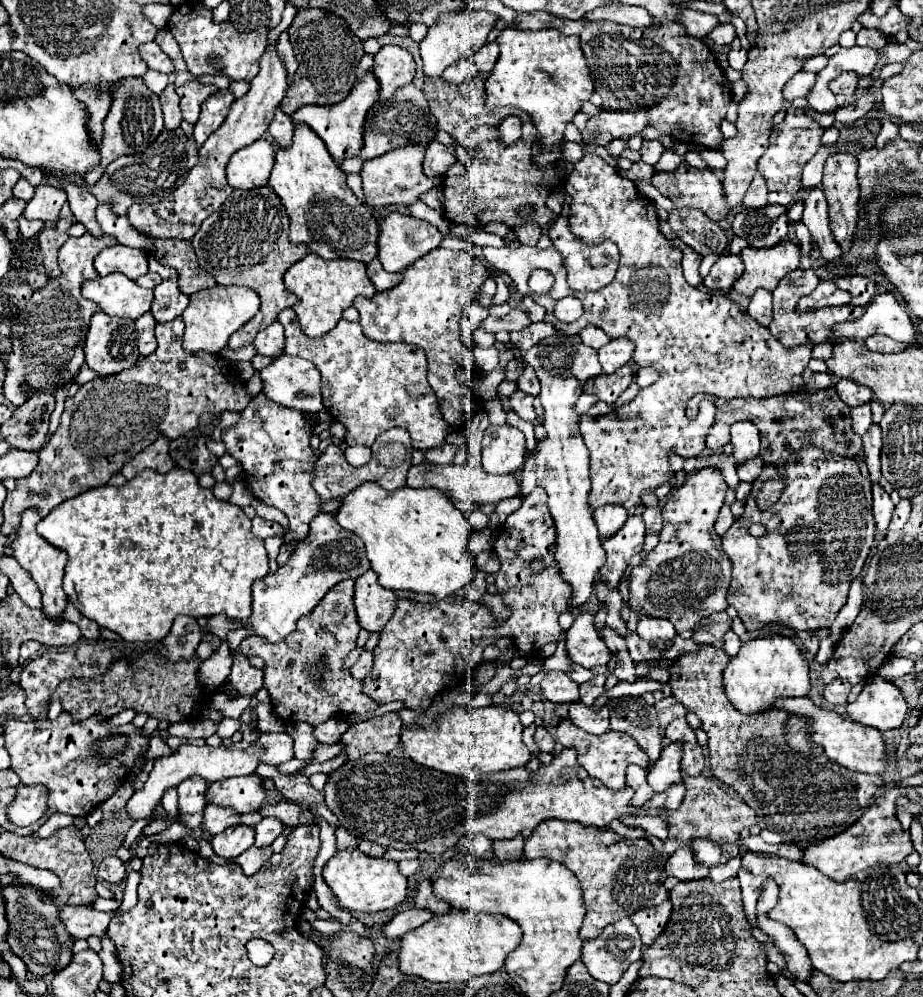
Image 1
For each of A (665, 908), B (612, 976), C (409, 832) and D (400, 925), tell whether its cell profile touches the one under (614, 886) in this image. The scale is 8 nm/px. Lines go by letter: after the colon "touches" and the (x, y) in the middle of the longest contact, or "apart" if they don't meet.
A: touches (648, 907)
B: touches (606, 927)
C: touches (570, 820)
D: apart

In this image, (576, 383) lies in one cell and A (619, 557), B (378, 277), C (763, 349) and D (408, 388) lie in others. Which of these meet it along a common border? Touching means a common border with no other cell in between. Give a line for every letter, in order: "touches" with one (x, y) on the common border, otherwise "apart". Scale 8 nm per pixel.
A: touches (605, 555)
B: apart
C: touches (589, 462)
D: apart

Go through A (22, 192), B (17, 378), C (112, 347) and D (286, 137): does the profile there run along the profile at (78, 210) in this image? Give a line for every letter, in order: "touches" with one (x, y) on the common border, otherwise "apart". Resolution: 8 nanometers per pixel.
A: apart
B: touches (94, 235)
C: apart
D: apart

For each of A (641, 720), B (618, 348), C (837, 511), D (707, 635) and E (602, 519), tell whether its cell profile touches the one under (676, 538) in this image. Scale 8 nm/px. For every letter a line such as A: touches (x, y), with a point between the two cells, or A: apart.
A: apart
B: apart
C: touches (731, 570)
D: touches (705, 618)
E: apart

